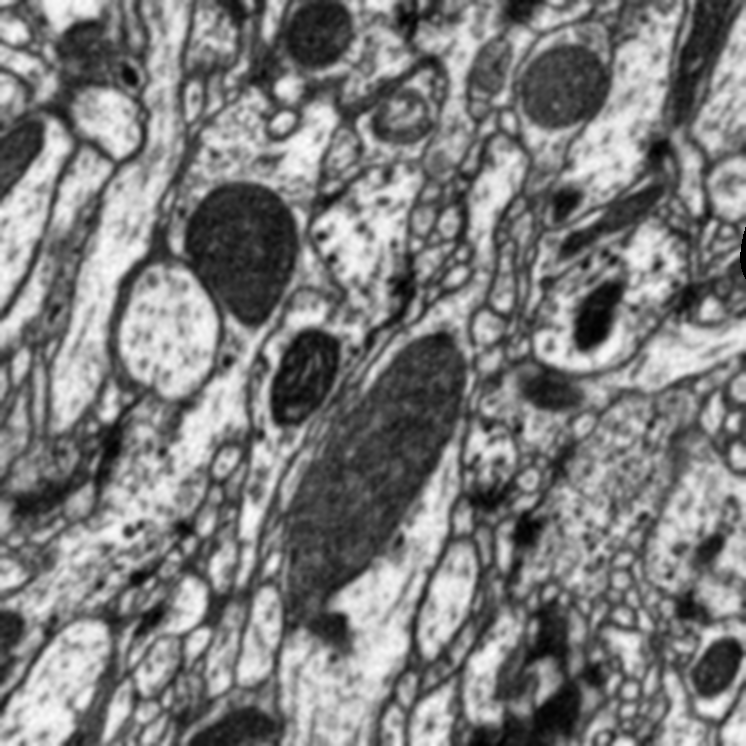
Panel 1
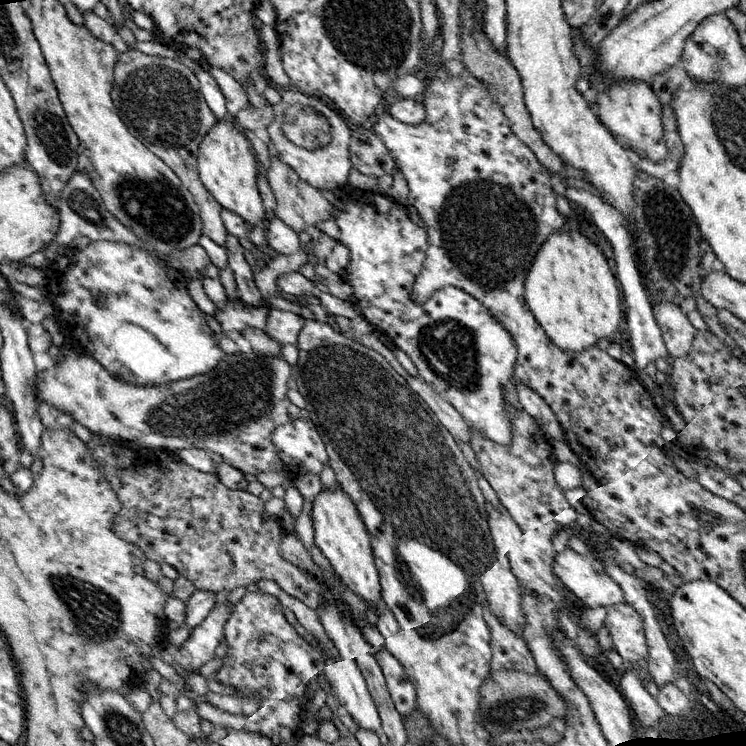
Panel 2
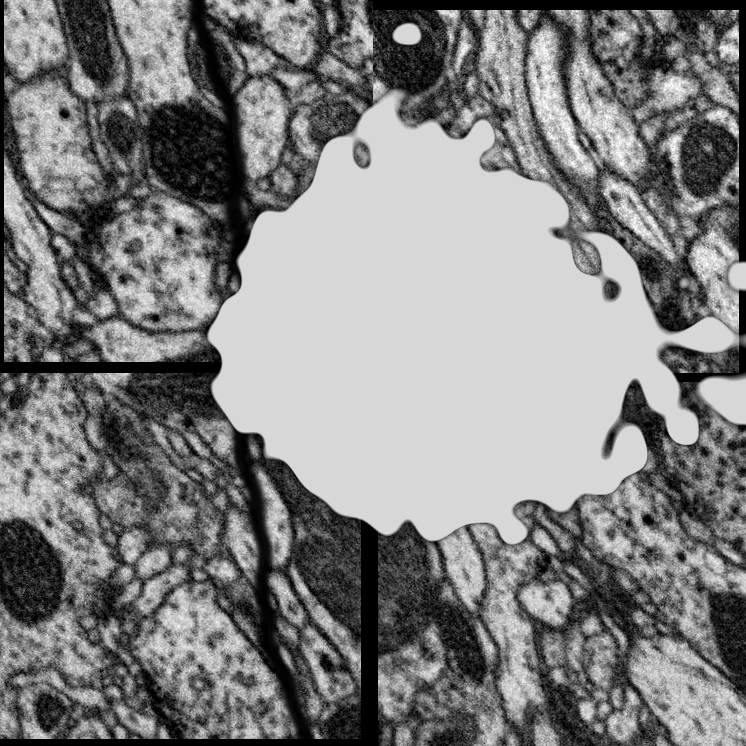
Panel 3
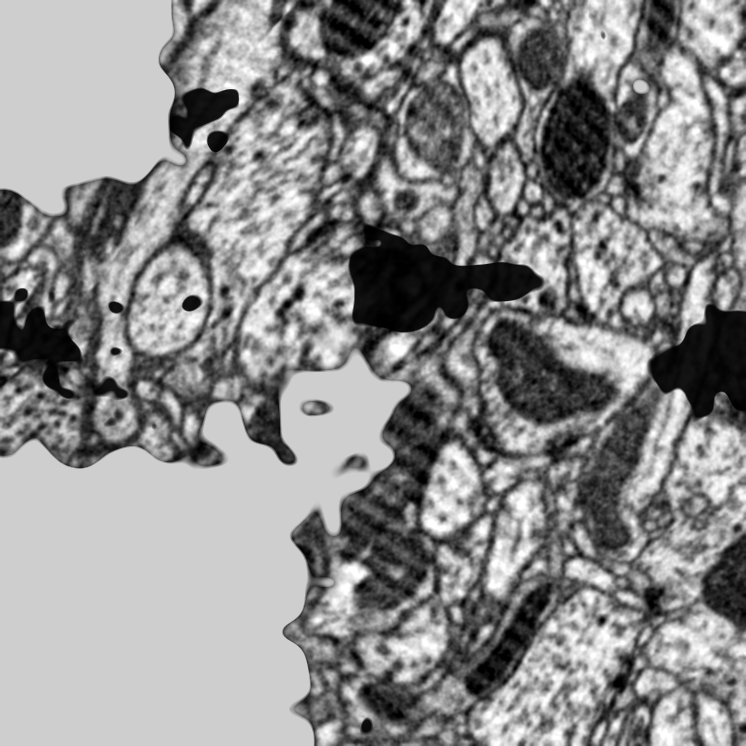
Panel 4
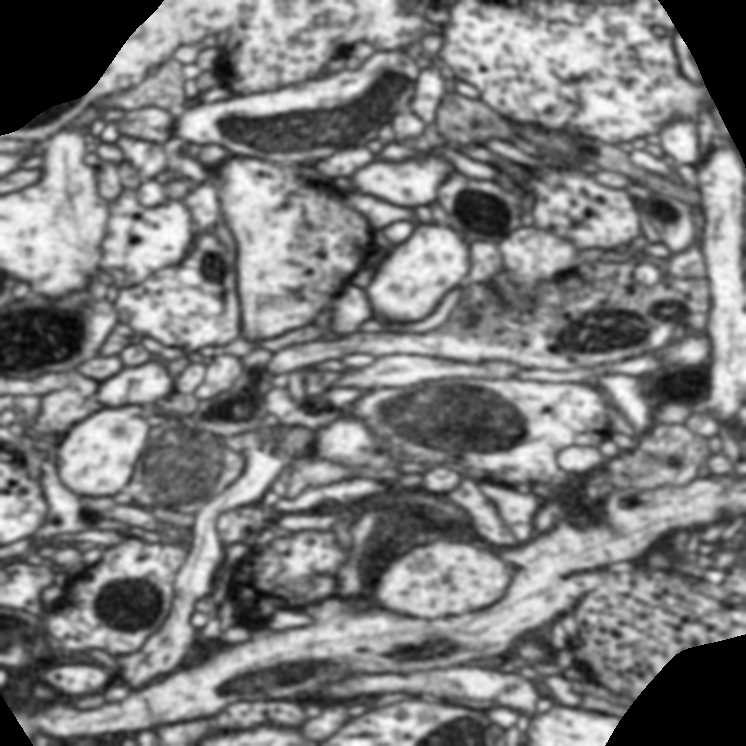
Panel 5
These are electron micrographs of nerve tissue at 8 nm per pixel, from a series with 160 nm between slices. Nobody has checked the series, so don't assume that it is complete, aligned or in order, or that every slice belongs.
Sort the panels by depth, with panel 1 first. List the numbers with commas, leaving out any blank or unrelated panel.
1, 2, 3, 4, 5

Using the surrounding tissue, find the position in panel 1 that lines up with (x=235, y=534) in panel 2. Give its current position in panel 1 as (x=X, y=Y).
(x=557, y=533)

